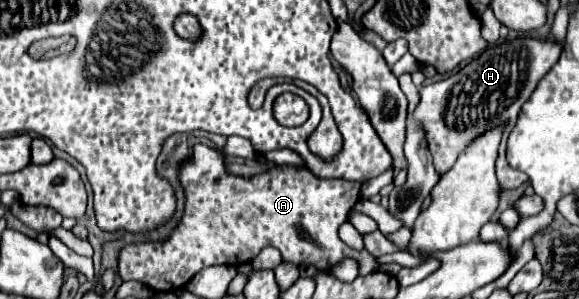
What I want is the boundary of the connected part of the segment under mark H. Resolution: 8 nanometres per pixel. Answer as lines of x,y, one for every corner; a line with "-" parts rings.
528,37
504,41
502,45
486,49
478,59
470,61
456,75
450,75
448,79
430,85
422,85
420,103
414,109
412,117
424,131
438,175
444,175
448,173
448,169
452,169
456,157
462,153
464,147
468,147
472,139
480,137
480,133
486,133
488,129
496,129
496,125
504,125
500,153
496,159
498,185
502,189
518,189
522,183
528,181
522,171
516,171
506,163
506,139
516,123
520,107
532,95
538,81
558,61
560,49
562,47
554,41
536,41

